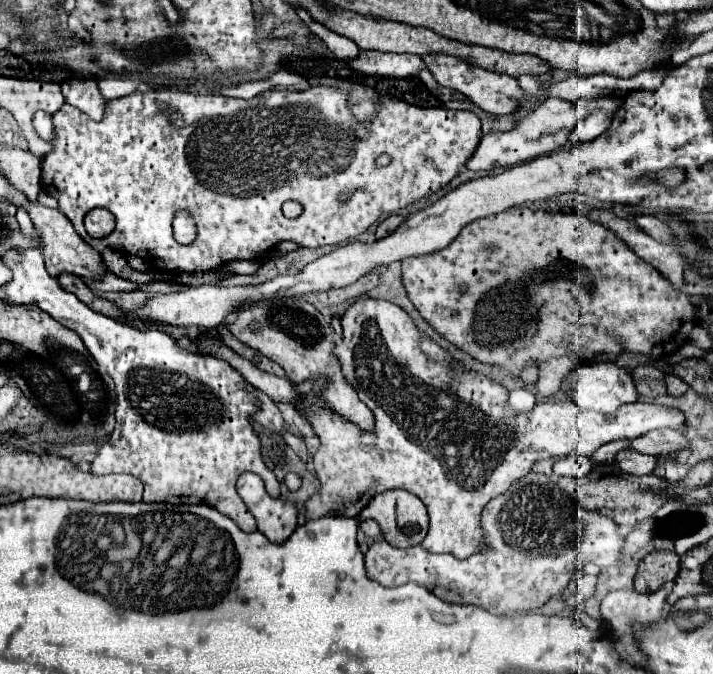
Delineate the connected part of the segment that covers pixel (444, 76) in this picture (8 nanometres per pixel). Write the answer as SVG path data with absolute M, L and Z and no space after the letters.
M425 55L423 61L427 63L427 69L433 73L439 85L457 89L487 113L505 115L515 111L515 97L519 97L517 79L499 73L487 73L485 69L471 69L471 65L467 65L465 61L459 61L455 57L445 57L445 55Z

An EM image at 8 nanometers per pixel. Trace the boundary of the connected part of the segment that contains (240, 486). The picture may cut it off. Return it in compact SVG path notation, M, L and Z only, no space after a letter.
M245 471L237 479L237 493L253 513L257 529L273 543L283 543L297 527L297 511L291 503L269 497L265 483L257 473Z

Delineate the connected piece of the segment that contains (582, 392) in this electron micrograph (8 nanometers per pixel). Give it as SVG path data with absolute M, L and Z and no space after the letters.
M595 363L595 365L581 365L569 377L573 383L573 401L579 407L595 409L599 413L613 413L617 407L625 403L639 401L639 393L635 381L631 377L633 369L619 367L615 363Z

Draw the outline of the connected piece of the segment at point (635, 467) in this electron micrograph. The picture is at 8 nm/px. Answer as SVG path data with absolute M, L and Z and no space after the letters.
M621 449L615 457L615 461L623 473L635 476L651 475L655 467L665 465L667 459L669 459L667 455L653 457L653 455L641 455L641 453L635 453L629 449Z

